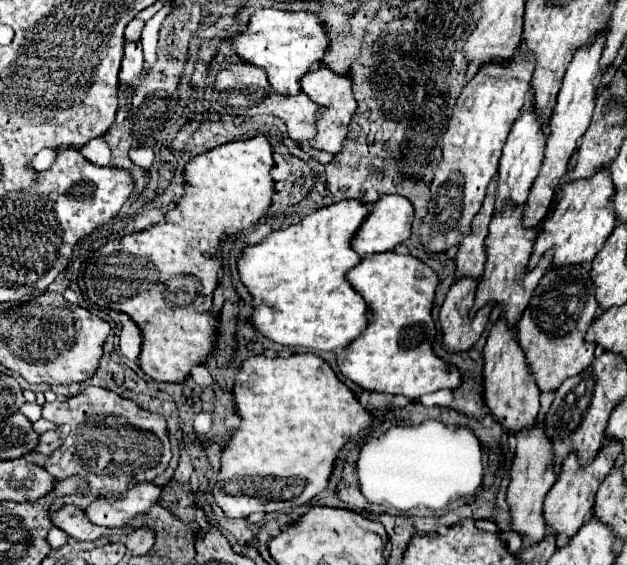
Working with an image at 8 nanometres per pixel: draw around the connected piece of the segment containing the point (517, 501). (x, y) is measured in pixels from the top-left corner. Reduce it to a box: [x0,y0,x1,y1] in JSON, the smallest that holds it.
[506,425,556,547]

